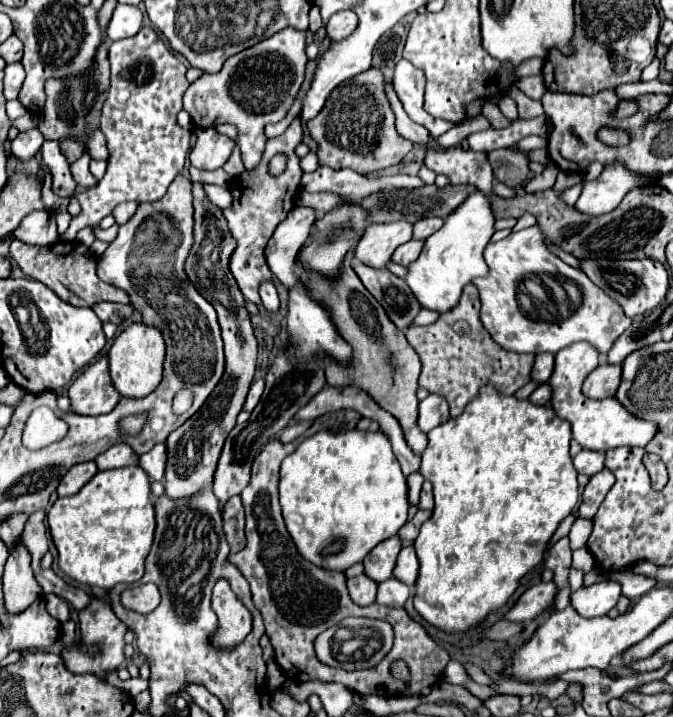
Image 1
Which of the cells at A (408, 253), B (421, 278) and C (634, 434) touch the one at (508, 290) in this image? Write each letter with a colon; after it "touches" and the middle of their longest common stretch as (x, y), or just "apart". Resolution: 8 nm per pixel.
A: apart
B: touches (485, 263)
C: touches (578, 342)

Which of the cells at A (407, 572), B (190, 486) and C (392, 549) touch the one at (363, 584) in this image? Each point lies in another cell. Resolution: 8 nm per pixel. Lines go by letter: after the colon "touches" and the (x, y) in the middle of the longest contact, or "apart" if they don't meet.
A: apart
B: apart
C: touches (370, 577)

